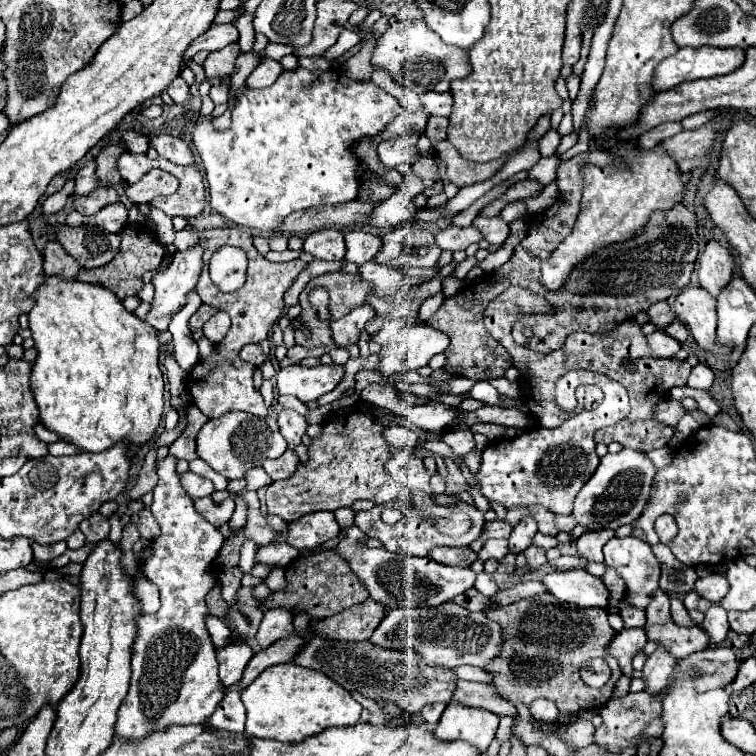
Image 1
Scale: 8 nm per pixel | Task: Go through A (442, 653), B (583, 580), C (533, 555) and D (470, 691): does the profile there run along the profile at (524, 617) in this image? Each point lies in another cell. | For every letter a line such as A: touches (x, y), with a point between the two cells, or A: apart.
A: touches (494, 622)
B: touches (573, 603)
C: apart
D: touches (501, 696)

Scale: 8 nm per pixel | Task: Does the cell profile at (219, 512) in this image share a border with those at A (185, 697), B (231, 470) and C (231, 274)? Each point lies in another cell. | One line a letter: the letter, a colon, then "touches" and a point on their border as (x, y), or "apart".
A: touches (203, 516)
B: apart
C: apart

